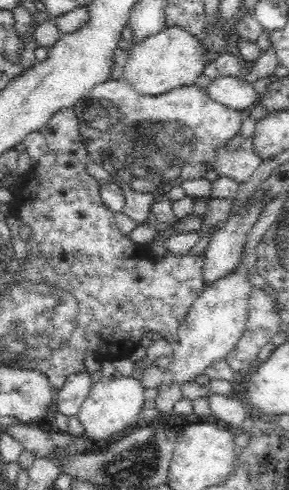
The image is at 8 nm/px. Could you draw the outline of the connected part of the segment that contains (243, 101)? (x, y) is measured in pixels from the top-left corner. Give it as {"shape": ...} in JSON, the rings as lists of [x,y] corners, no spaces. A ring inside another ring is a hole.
{"shape":[[[218,75],[212,79],[206,91],[213,101],[240,112],[248,109],[250,105],[260,103],[252,84],[234,76]]]}

